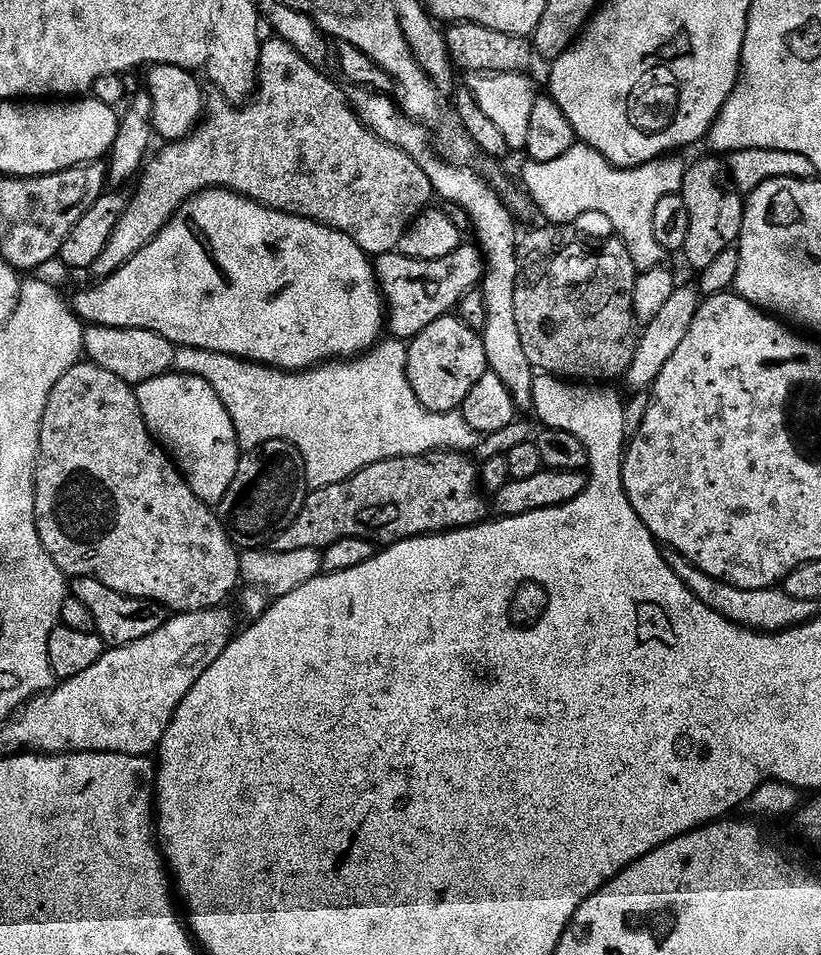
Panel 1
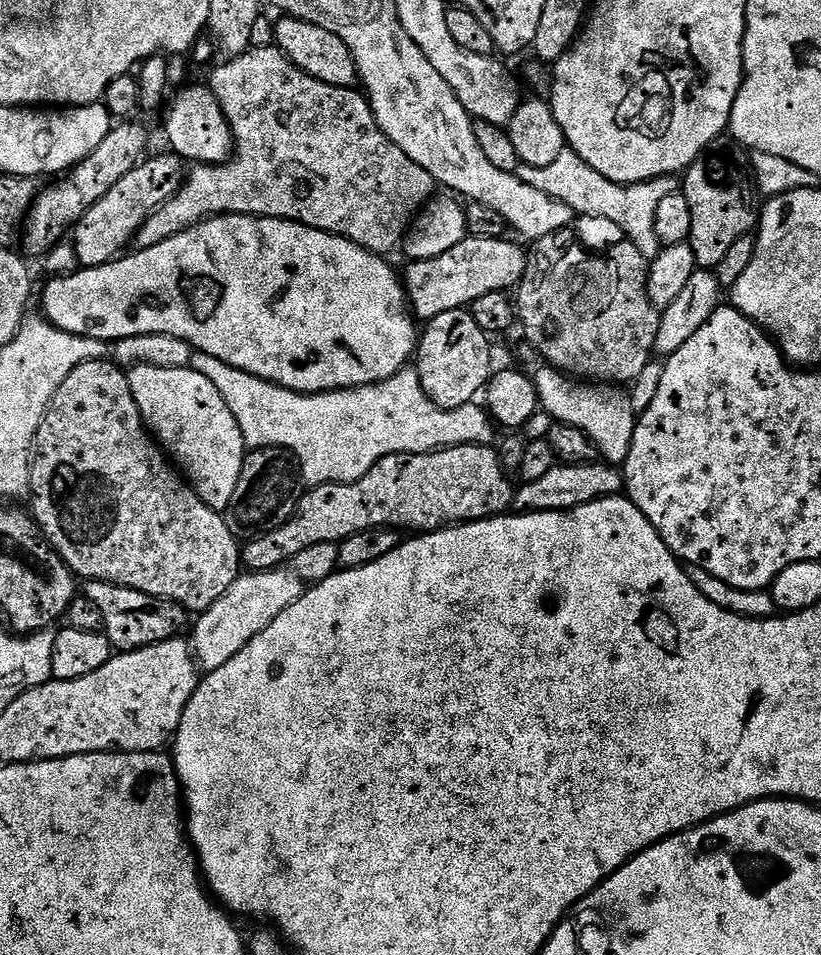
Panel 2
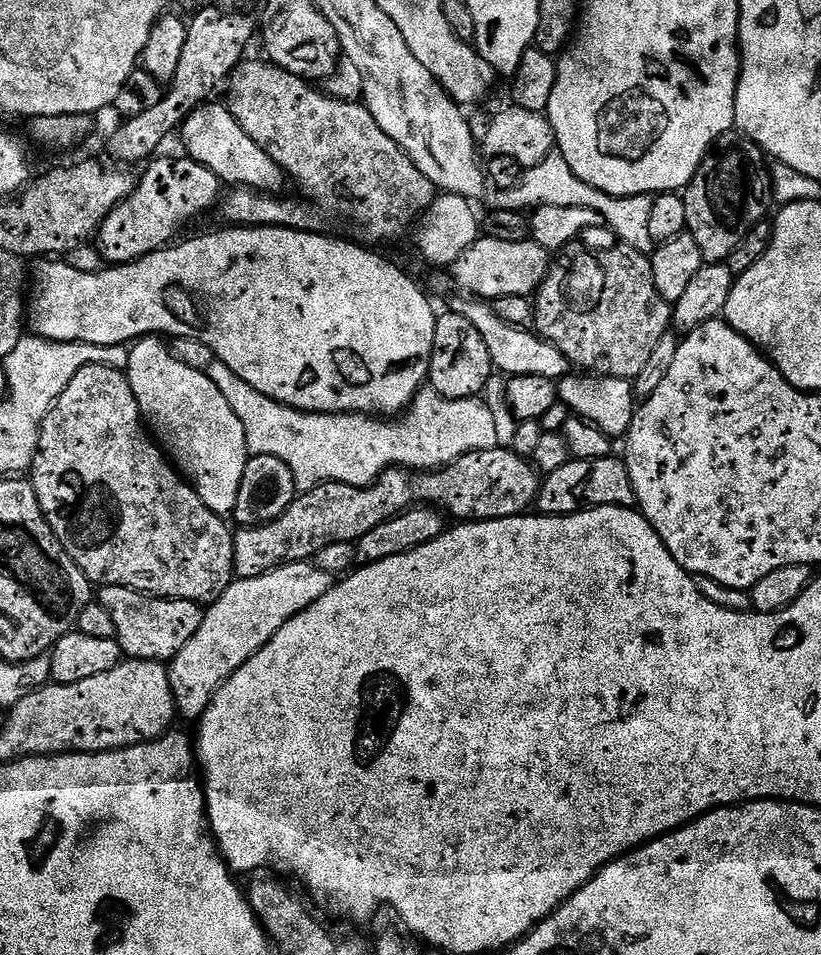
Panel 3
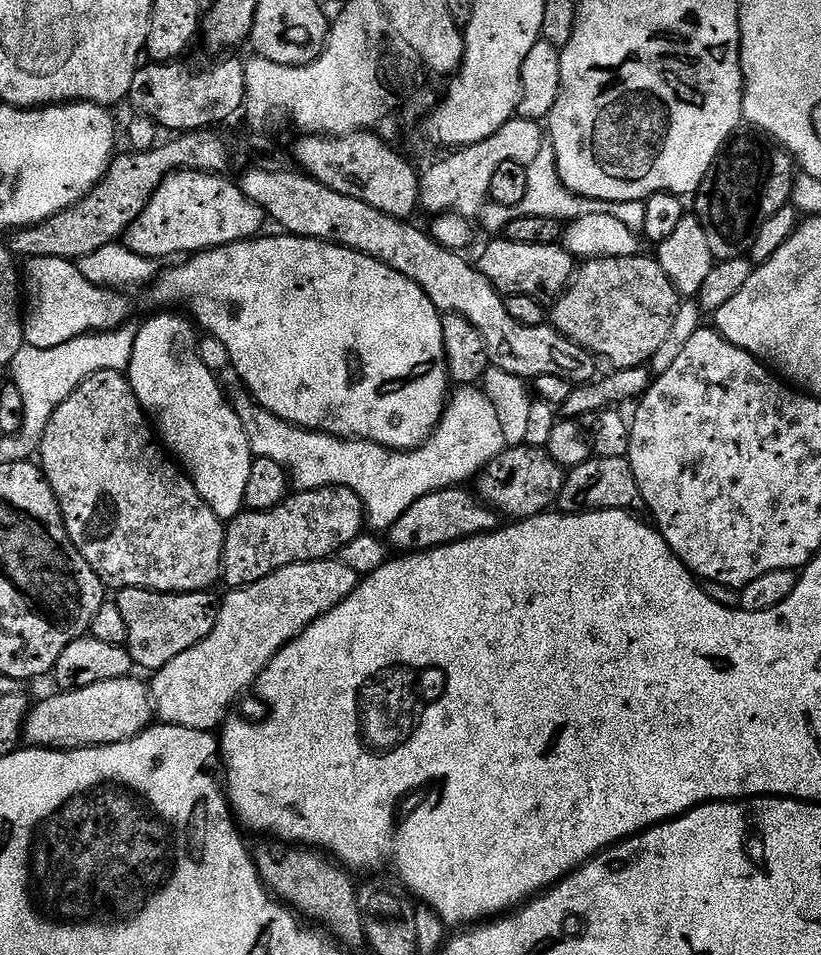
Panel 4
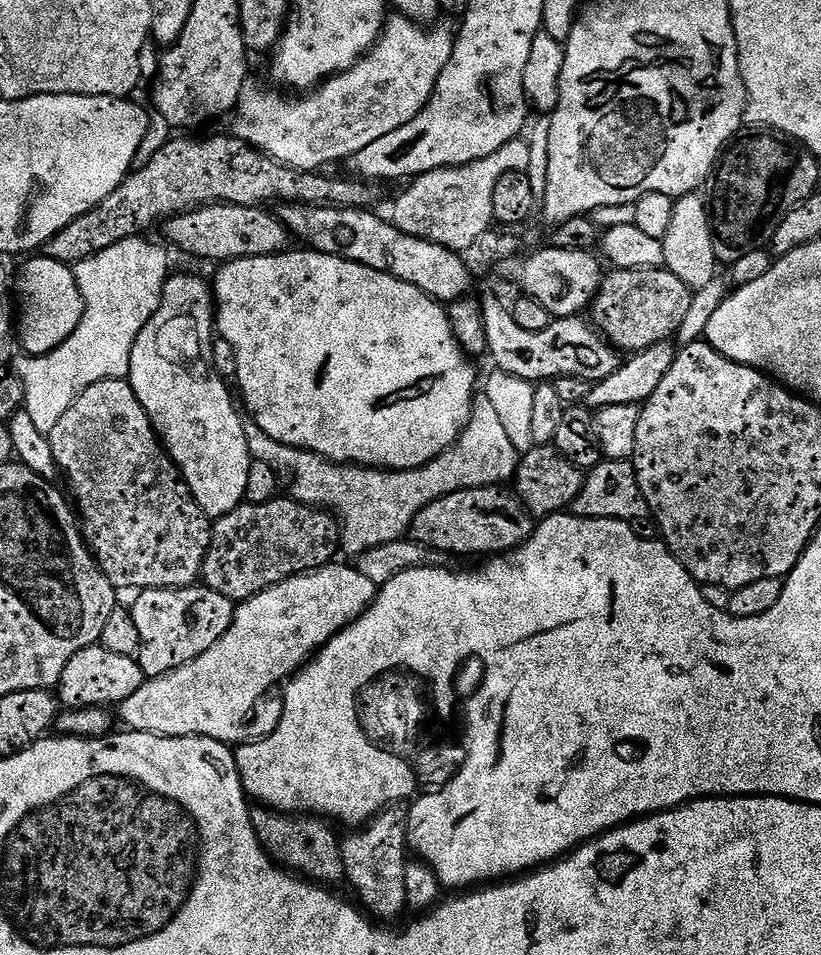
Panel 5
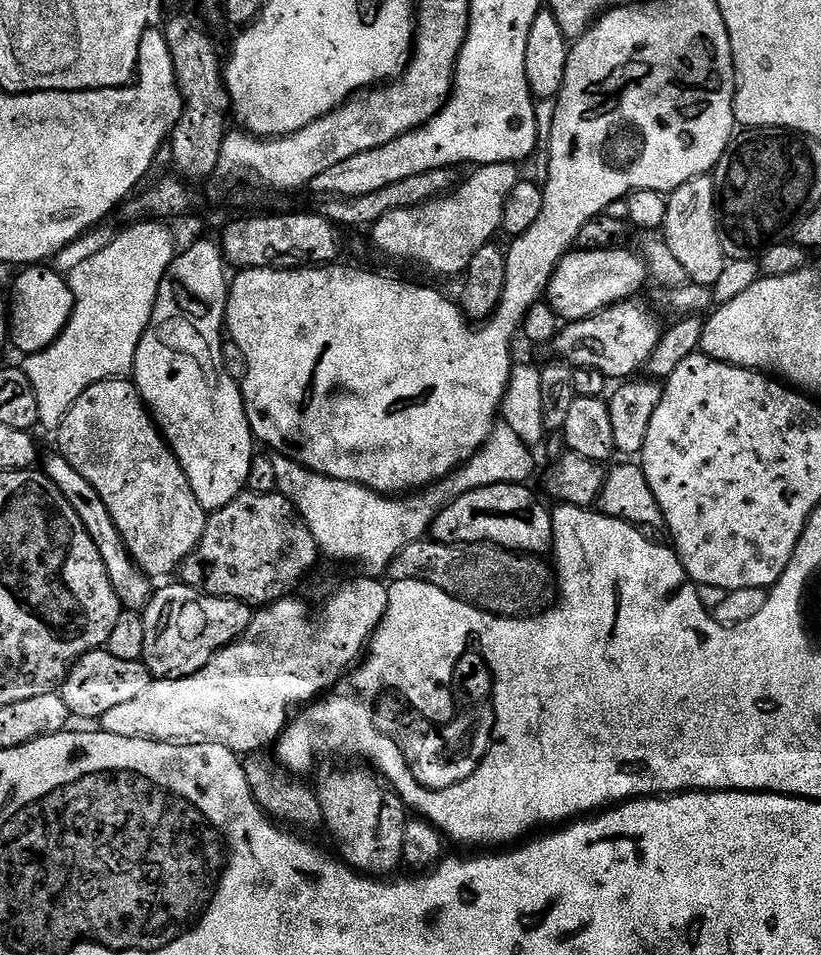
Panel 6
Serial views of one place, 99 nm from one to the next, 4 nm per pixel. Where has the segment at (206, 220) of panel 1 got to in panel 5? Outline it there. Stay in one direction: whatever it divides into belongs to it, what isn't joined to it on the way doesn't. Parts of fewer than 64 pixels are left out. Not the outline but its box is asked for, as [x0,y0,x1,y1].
[14,250,478,472]

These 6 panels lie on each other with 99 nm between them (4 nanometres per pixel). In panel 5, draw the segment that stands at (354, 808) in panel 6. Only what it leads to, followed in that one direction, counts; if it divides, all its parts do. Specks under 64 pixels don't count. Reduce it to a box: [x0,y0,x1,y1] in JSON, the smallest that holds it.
[340,806,410,922]

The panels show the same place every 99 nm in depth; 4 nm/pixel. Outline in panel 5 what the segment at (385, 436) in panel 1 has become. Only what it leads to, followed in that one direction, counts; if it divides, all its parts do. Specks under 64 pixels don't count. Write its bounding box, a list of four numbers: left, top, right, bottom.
[244,394,520,558]

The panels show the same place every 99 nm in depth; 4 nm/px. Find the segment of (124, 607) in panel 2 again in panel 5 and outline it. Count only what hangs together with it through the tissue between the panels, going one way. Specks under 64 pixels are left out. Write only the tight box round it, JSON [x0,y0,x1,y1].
[130,586,236,677]

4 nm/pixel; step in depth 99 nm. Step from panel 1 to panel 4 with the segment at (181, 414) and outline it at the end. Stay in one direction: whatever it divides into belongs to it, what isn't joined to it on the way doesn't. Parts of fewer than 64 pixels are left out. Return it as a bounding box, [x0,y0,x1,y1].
[126,310,254,522]

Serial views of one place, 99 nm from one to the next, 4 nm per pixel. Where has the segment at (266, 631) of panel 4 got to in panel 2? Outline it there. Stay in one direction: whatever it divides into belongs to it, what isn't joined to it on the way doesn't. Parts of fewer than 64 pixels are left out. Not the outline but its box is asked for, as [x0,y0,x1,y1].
[190,570,305,673]

